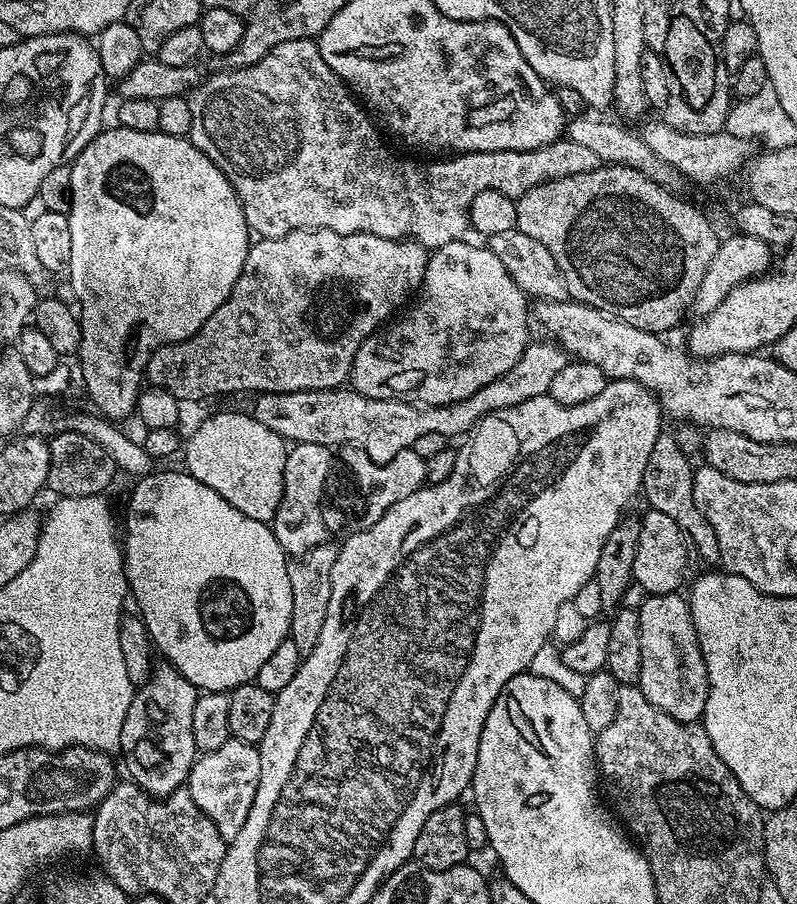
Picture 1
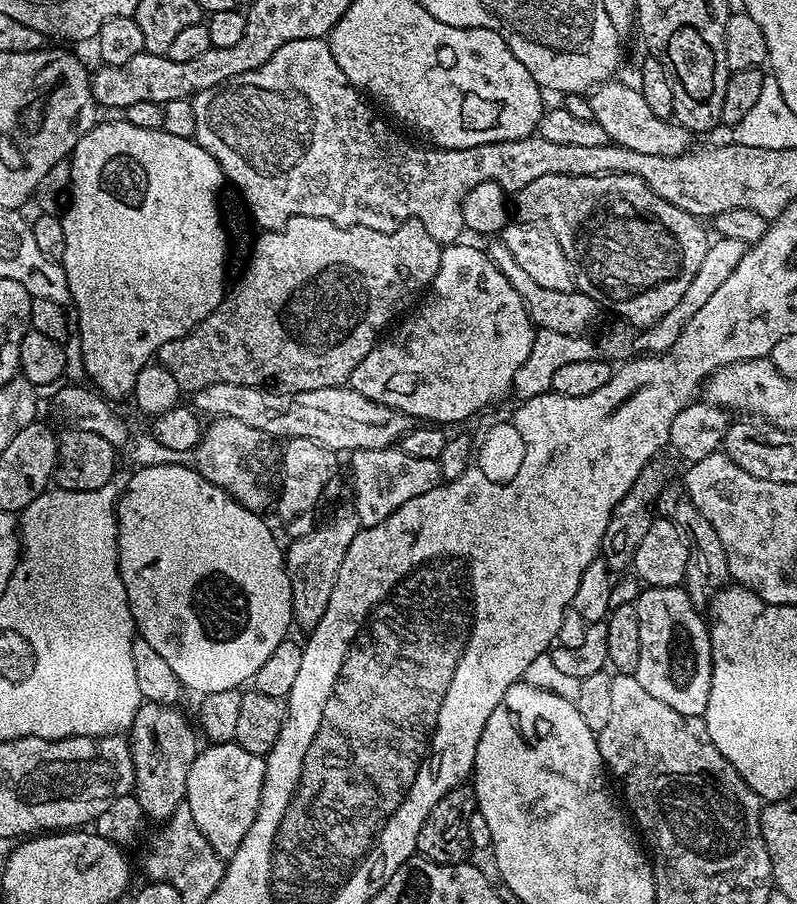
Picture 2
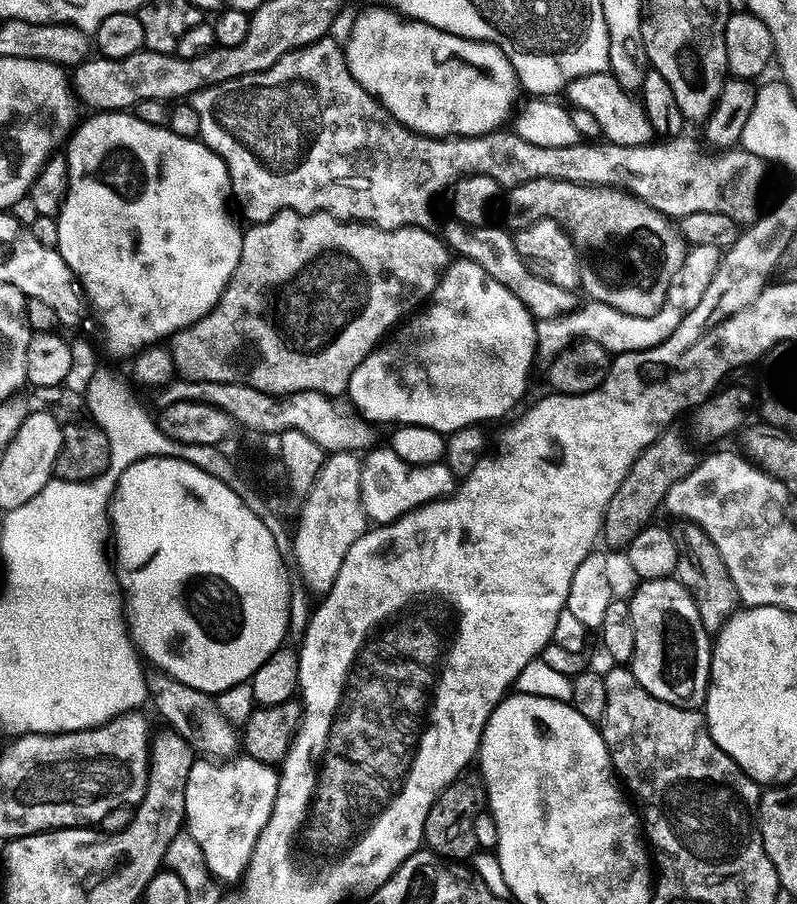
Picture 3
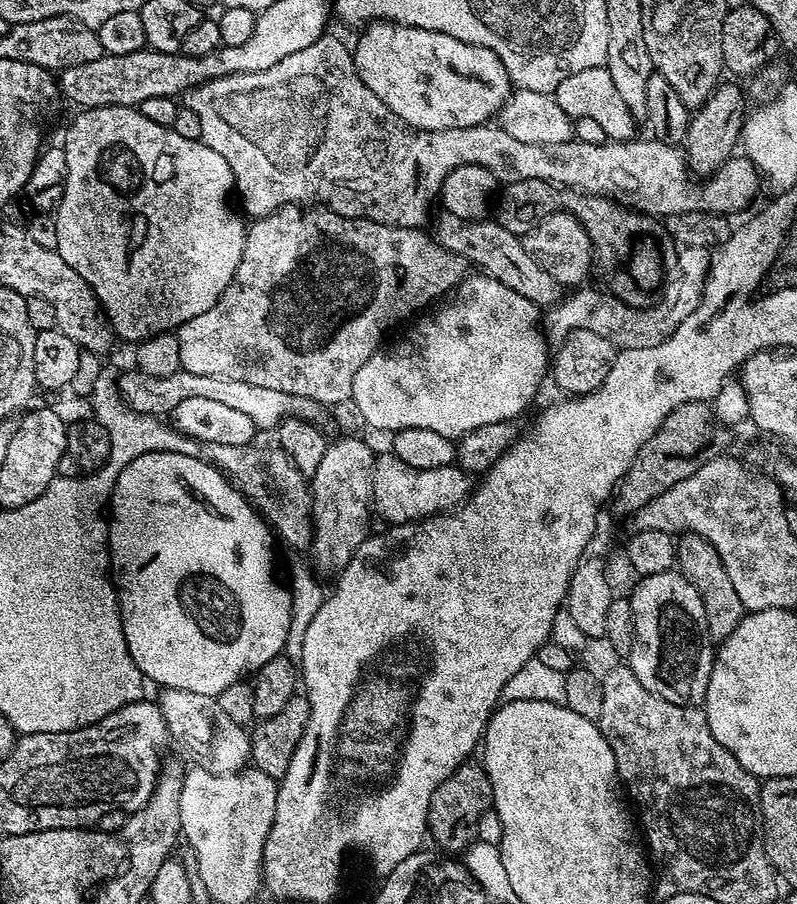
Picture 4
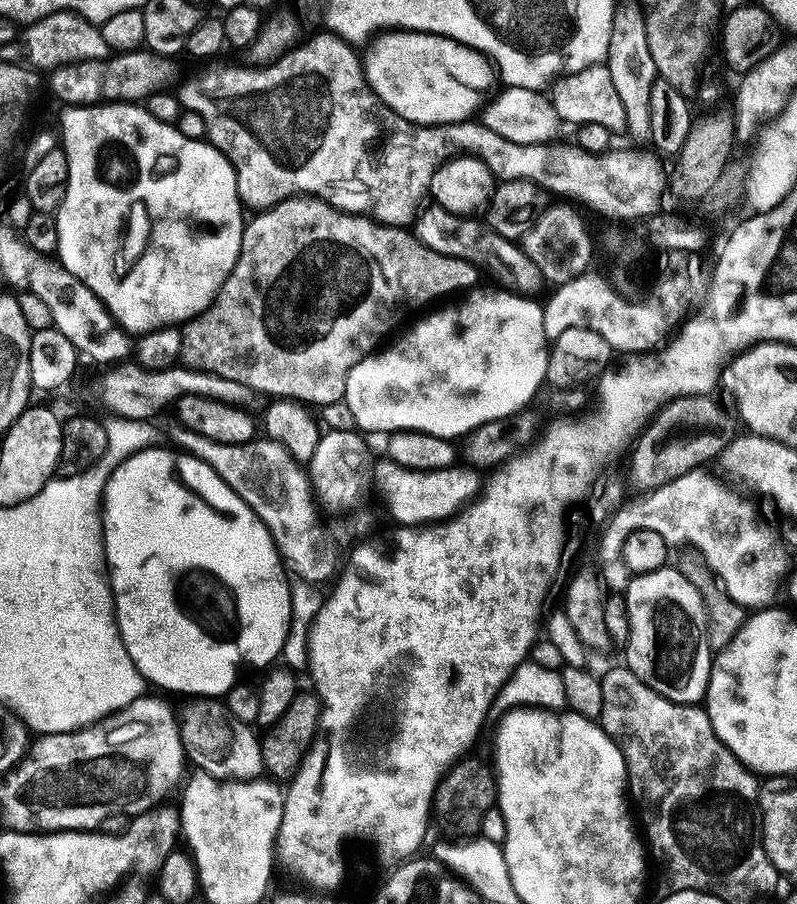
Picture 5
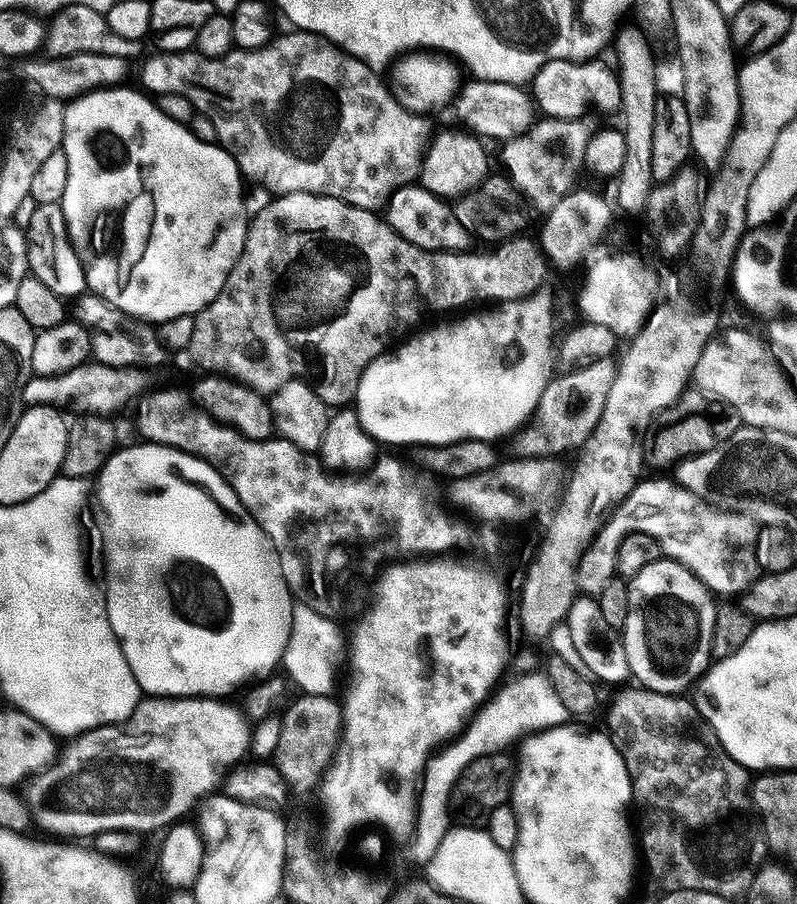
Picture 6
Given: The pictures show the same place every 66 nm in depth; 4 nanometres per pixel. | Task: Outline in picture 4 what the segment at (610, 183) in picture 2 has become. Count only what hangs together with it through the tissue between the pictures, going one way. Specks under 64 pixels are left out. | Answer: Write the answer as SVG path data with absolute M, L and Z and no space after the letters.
M526 178L513 184L503 185L494 208L494 219L510 234L523 237L526 226L536 224L555 212L568 212L584 227L588 241L592 243L594 276L604 283L603 291L625 304L639 305L640 301L640 252L652 256L652 272L656 276L665 275L664 252L656 245L652 235L658 230L653 217L641 214L631 207L619 208L615 199L607 196L594 196L586 192L577 192L574 188L561 188L538 178Z

